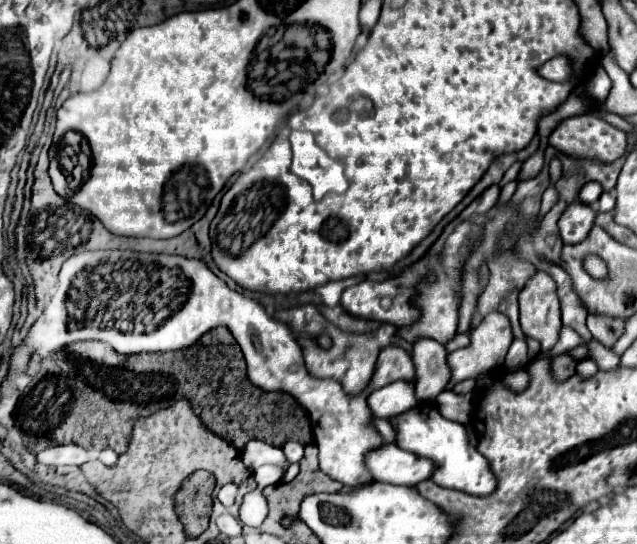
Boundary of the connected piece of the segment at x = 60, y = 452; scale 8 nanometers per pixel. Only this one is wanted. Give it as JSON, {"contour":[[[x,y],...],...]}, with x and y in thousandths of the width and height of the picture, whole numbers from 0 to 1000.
{"contour":[[[82,820],[66,827],[60,838],[63,853],[72,857],[129,857],[132,849],[141,849],[141,831],[132,831],[129,820]]]}

